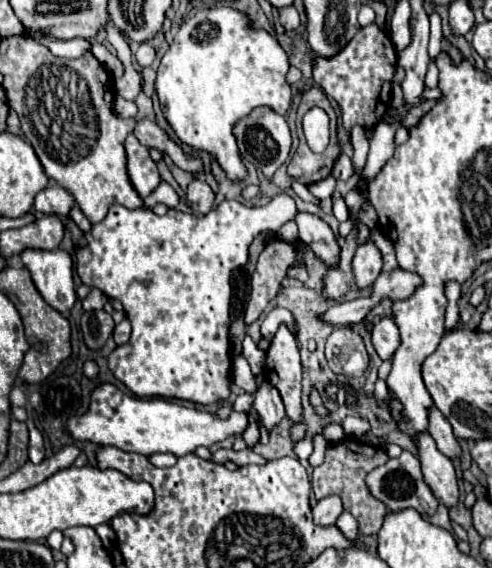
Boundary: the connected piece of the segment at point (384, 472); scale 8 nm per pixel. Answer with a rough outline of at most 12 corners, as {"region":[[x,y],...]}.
{"region":[[410,451],[366,477],[390,511],[436,513],[438,499]]}

